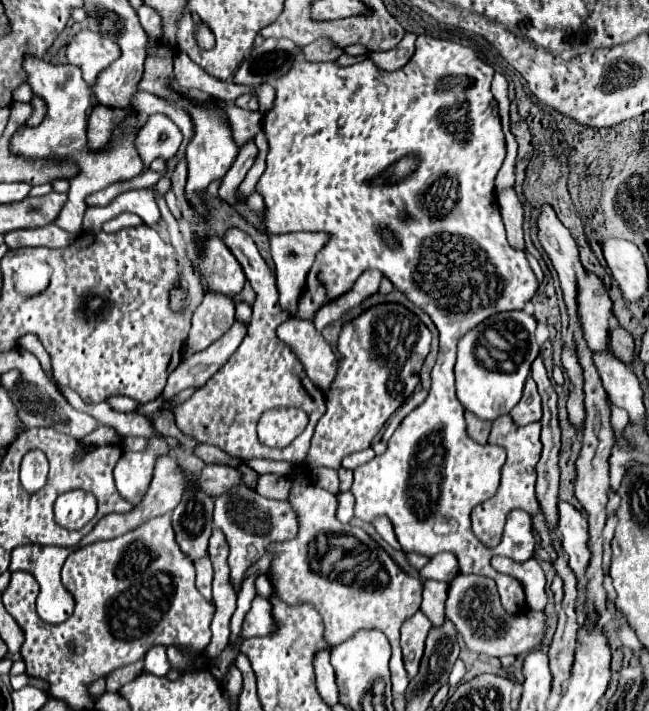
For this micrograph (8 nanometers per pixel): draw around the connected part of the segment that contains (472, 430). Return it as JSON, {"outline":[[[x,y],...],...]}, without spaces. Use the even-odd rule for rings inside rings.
{"outline":[[[466,411],[466,423],[468,423],[468,435],[476,441],[476,443],[486,443],[488,435],[490,435],[490,421],[482,421],[478,419],[474,413]]]}

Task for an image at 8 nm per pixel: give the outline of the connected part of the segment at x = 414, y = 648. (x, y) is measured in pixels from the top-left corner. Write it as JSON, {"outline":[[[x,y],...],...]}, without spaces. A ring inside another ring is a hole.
{"outline":[[[418,611],[416,615],[412,615],[410,619],[406,619],[406,623],[402,625],[402,654],[406,671],[410,677],[416,675],[418,665],[420,665],[420,657],[424,651],[424,641],[430,633],[430,619]]]}

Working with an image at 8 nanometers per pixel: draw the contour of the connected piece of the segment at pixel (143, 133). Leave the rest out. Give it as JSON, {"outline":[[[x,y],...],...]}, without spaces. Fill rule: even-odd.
{"outline":[[[162,113],[150,115],[148,121],[136,131],[136,151],[144,163],[142,173],[148,171],[150,163],[156,157],[172,159],[182,145],[182,131],[176,127],[176,123]]]}

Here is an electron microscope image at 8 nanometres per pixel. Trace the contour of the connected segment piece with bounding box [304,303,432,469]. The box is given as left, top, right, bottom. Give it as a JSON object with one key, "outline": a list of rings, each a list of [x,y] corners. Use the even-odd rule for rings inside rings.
{"outline":[[[378,303],[370,309],[364,309],[358,317],[342,325],[338,337],[338,369],[332,385],[324,391],[326,395],[326,413],[318,421],[310,451],[306,457],[306,467],[332,467],[338,469],[342,457],[368,449],[372,439],[388,421],[388,417],[412,395],[420,383],[420,367],[430,351],[430,331],[428,327],[404,305],[400,303]]]}

